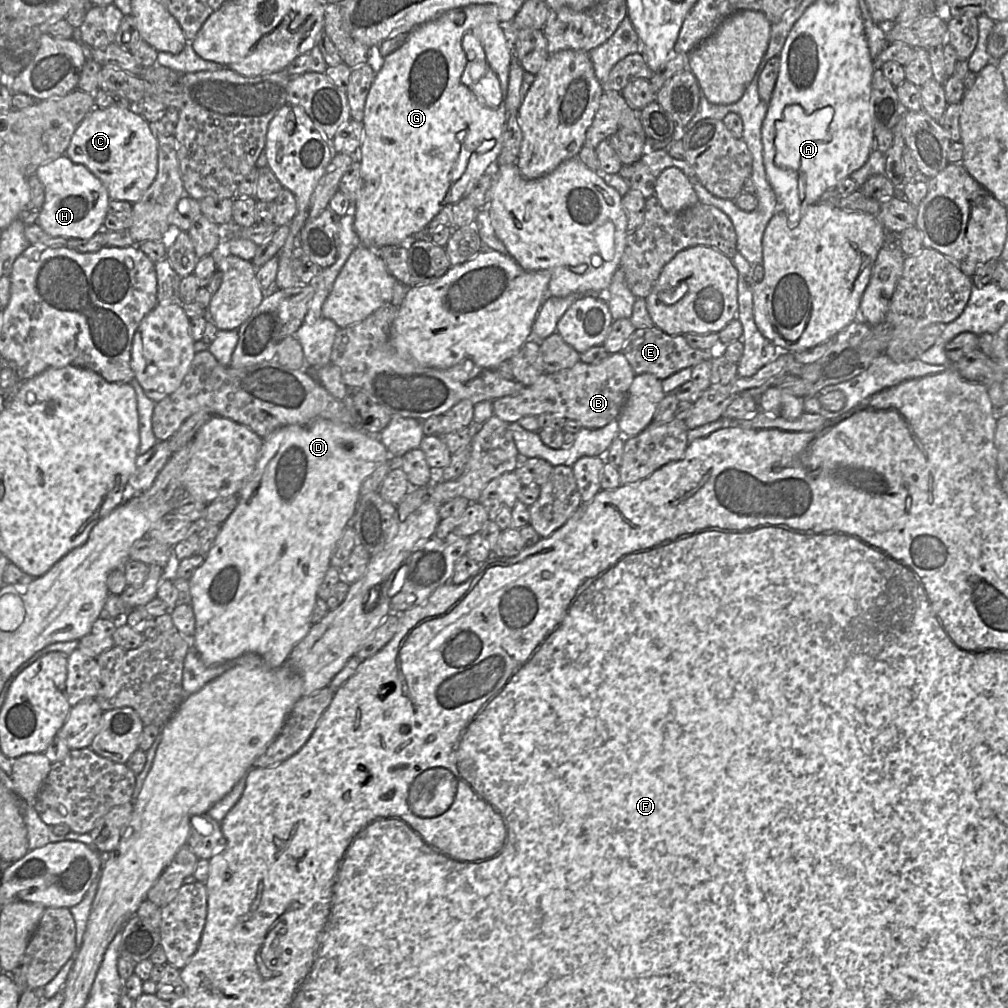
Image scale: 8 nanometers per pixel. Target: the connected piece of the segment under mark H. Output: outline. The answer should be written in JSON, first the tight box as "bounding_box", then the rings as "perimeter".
{"bounding_box":[35,154,110,239],"perimeter":[[[65,154],[41,165],[35,175],[44,186],[45,202],[37,224],[54,237],[90,239],[104,229],[110,203],[108,190],[86,166],[76,164]]]}

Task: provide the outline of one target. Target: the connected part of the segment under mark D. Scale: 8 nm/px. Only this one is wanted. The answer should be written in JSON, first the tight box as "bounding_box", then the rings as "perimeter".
{"bounding_box":[189,418,390,668],"perimeter":[[[323,418],[315,419],[305,425],[285,426],[263,439],[256,468],[237,494],[239,495],[238,505],[221,525],[220,533],[205,557],[205,561],[189,580],[191,605],[196,620],[195,634],[190,641],[206,666],[218,666],[247,653],[259,655],[271,668],[279,668],[287,663],[293,648],[308,634],[312,626],[311,615],[318,597],[318,588],[331,566],[330,558],[338,540],[344,529],[351,524],[356,513],[361,485],[390,457],[390,453],[380,442],[378,434],[368,434],[350,425],[336,424]]]}

